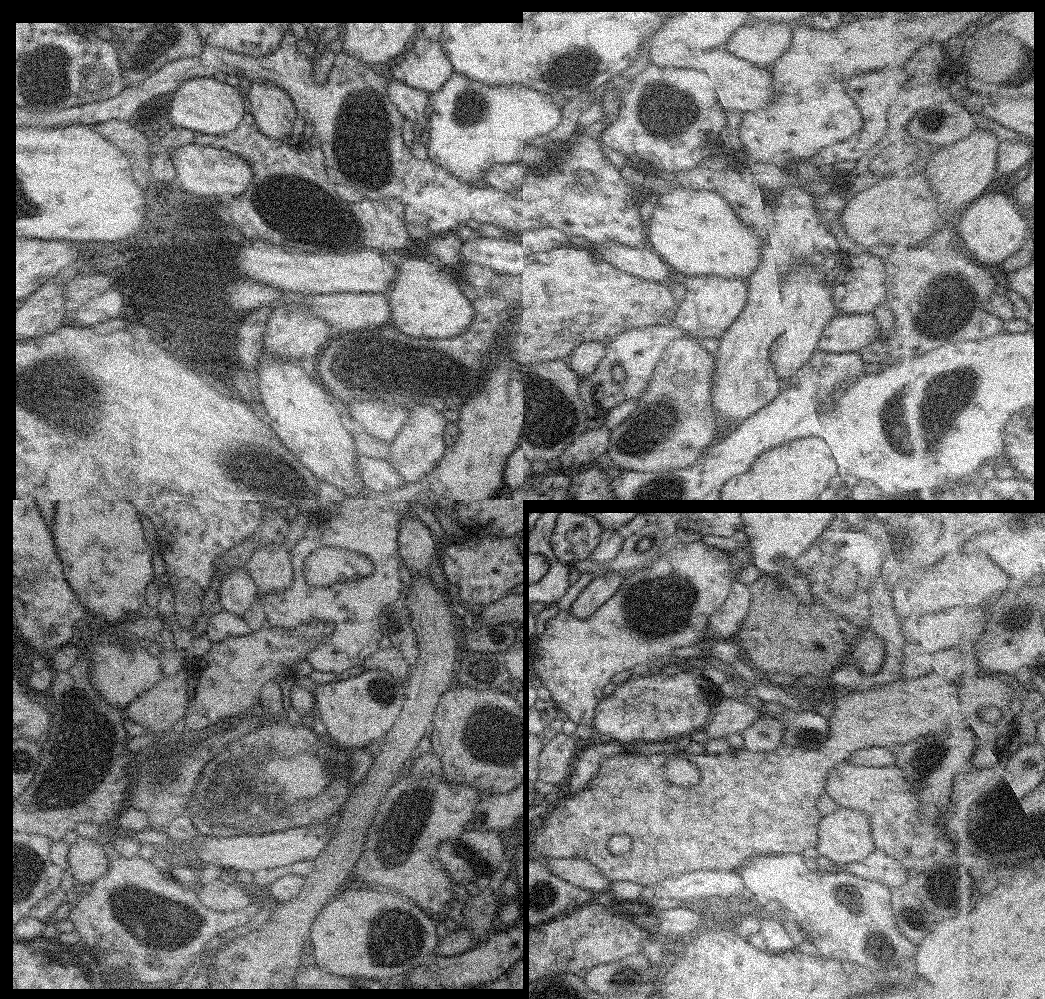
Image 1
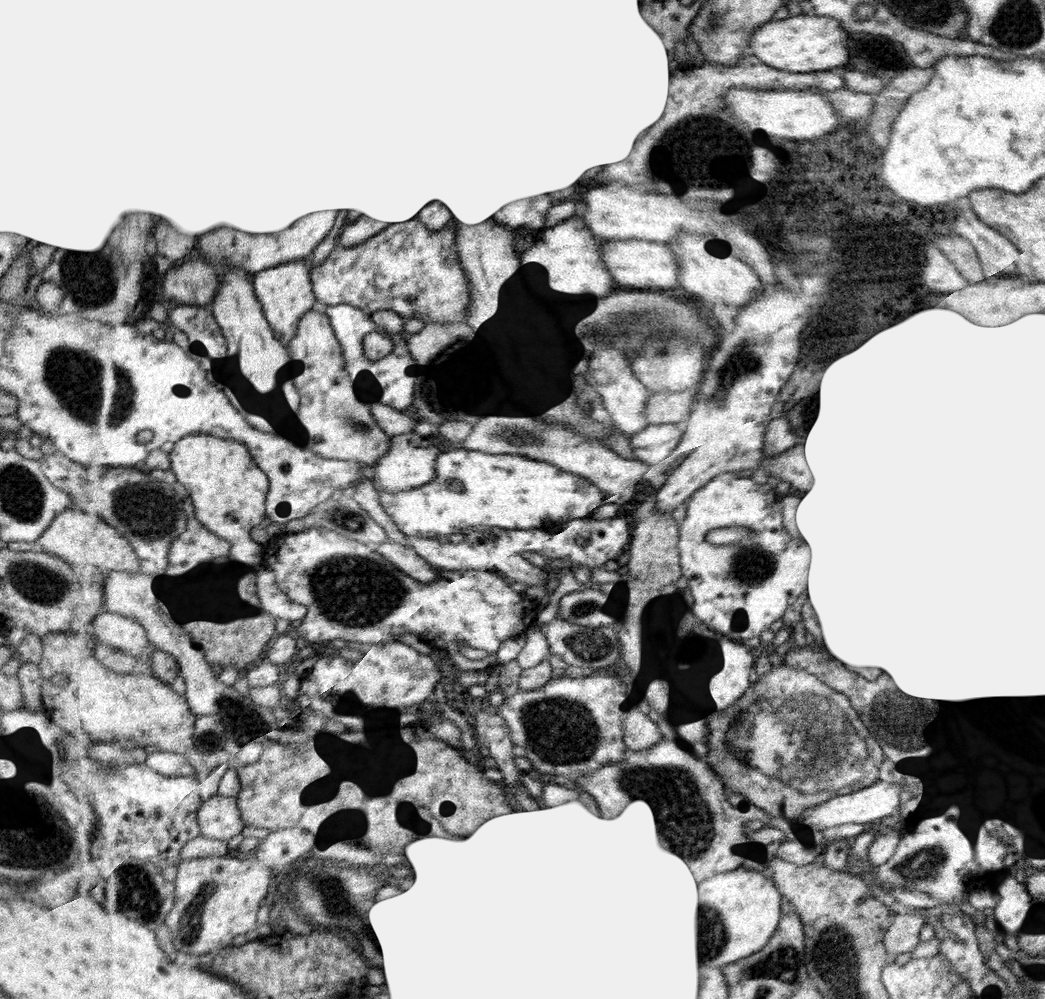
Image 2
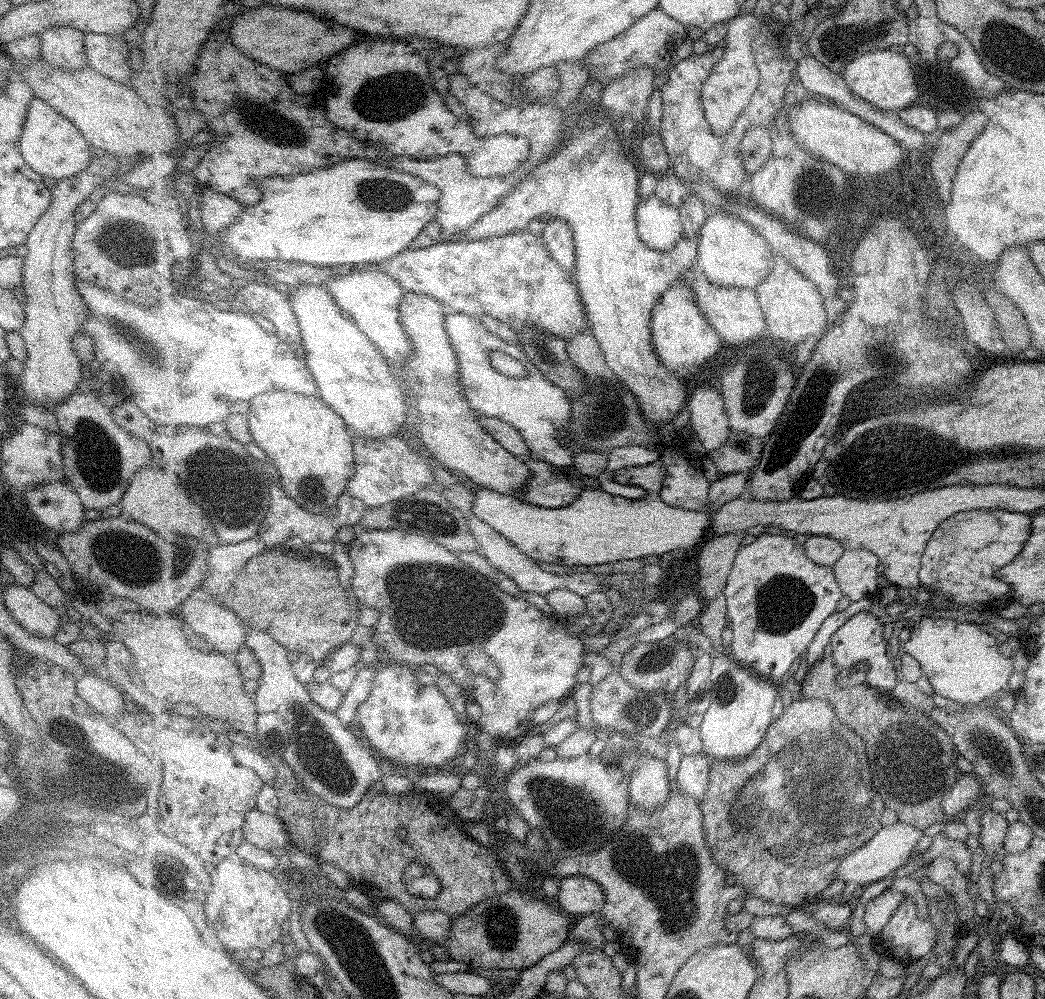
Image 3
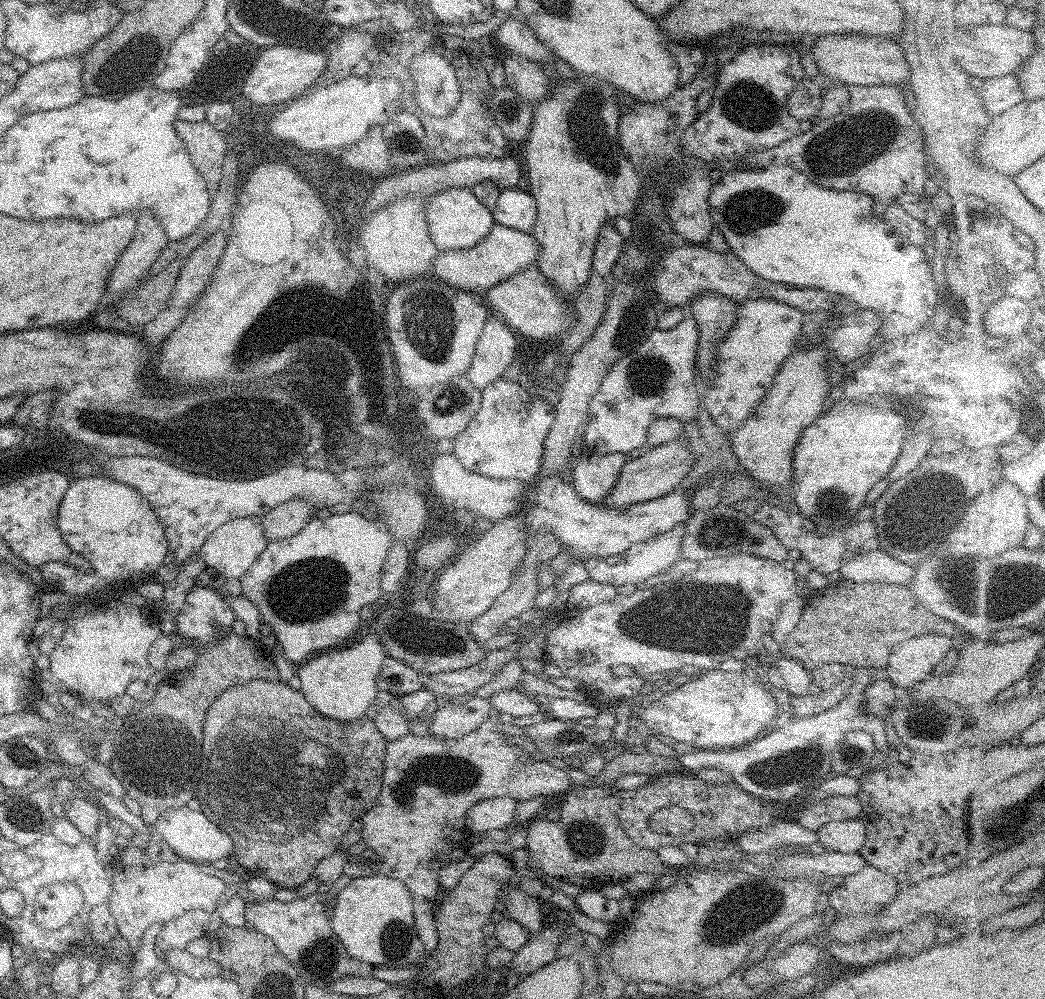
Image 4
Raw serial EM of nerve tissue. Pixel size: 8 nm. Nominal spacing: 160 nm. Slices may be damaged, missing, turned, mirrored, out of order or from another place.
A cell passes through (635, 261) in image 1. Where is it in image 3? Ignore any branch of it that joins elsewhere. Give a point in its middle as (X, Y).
(593, 183)

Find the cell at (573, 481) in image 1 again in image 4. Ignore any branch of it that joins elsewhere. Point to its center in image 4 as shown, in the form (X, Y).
(593, 477)

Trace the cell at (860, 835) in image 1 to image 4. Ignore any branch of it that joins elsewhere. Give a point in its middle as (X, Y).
(844, 836)

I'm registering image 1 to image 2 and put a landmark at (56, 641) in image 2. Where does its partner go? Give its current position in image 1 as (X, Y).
(995, 680)

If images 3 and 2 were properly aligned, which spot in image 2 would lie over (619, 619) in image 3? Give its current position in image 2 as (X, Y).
(559, 569)

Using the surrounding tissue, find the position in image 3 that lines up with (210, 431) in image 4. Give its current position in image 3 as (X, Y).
(919, 460)

